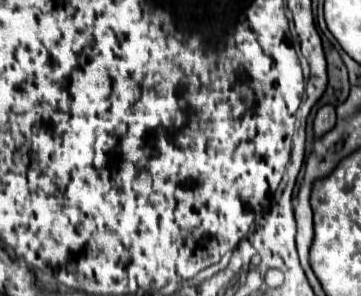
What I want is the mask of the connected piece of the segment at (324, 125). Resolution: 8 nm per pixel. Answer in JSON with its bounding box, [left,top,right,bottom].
[314,106,336,138]

